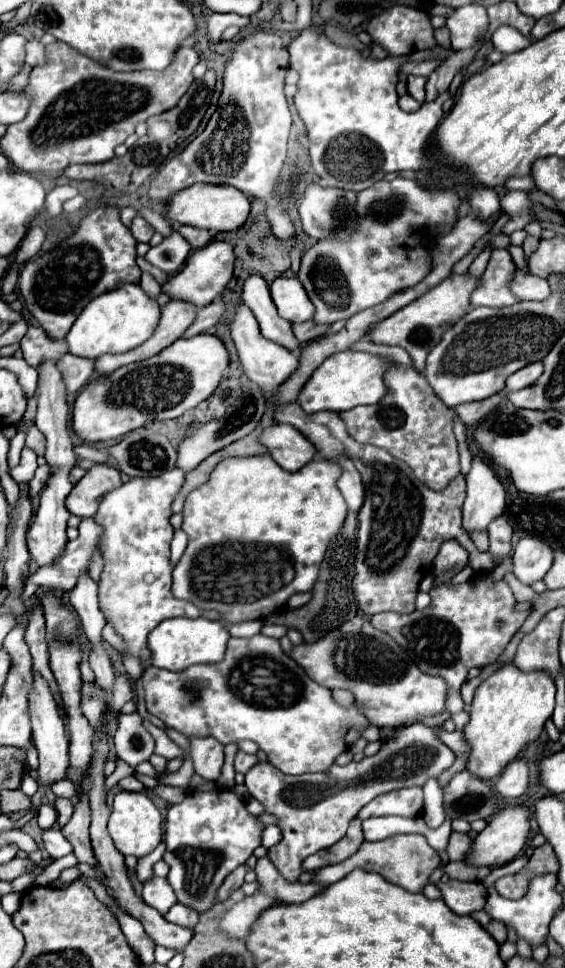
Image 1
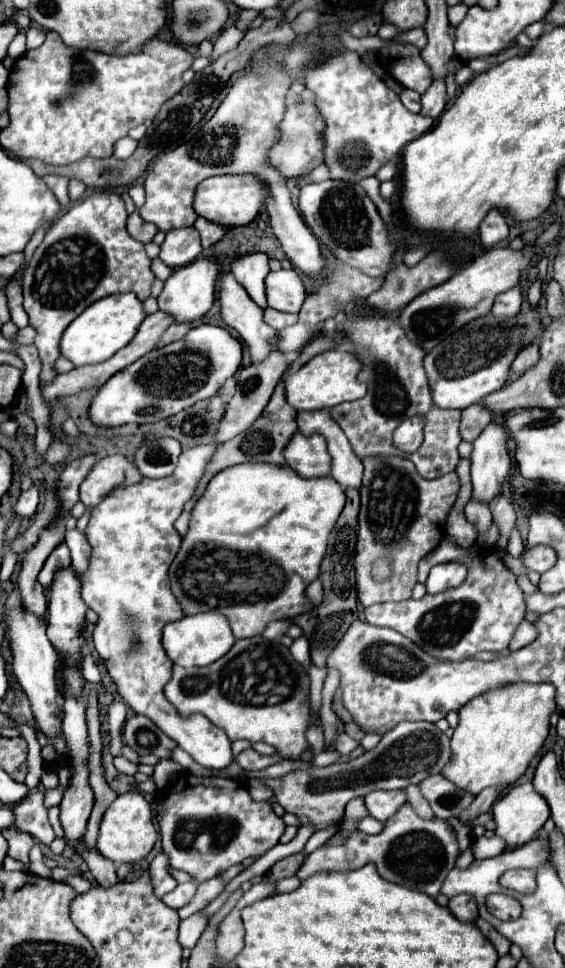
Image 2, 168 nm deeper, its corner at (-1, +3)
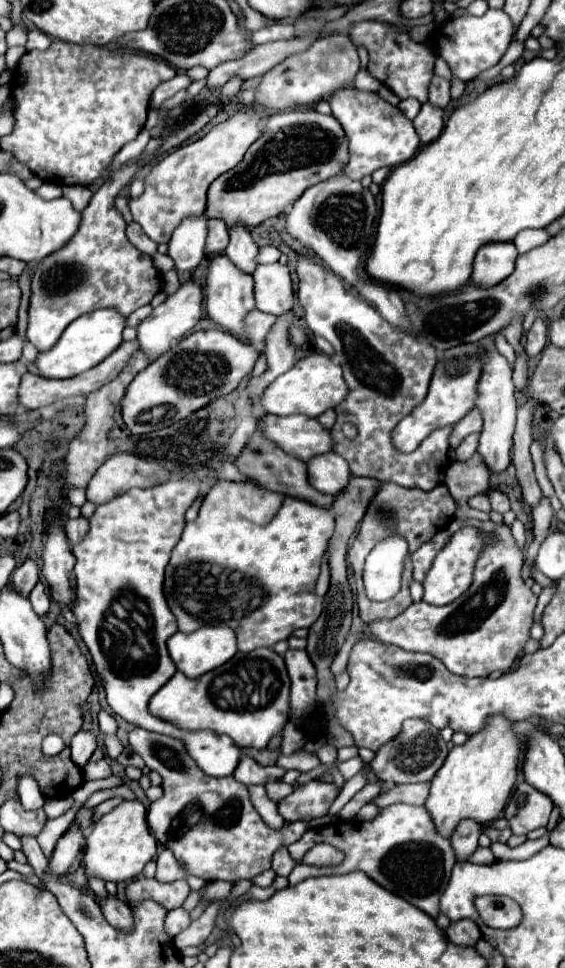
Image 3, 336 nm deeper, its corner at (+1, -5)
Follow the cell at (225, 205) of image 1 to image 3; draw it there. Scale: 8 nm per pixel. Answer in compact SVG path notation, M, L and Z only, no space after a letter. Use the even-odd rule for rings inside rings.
M316 110L272 114L262 136L248 148L244 160L236 168L218 176L210 186L206 214L224 220L228 228L234 224L254 228L266 218L282 214L306 188L340 174L346 162L348 138L334 116L324 116Z

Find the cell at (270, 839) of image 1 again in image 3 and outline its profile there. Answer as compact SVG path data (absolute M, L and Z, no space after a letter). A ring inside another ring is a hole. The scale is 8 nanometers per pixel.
M398 802L388 808L382 808L374 820L368 820L364 824L360 824L360 820L350 820L350 822L334 820L334 824L320 826L320 842L328 842L344 850L346 860L335 867L303 864L304 854L314 844L318 844L318 830L310 828L298 842L288 846L290 856L296 860L296 868L288 876L290 885L294 886L308 877L342 875L354 870L362 870L386 890L408 900L412 906L420 908L422 912L428 912L428 916L432 916L434 920L440 914L440 896L450 880L456 858L450 840L442 838L436 832L432 818L428 816L424 806Z

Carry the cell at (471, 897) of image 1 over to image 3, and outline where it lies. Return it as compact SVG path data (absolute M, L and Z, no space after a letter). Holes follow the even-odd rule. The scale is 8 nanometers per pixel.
M472 920L452 922L446 934L448 934L448 940L458 946L474 946L476 940L480 940L480 930L476 924L472 924Z

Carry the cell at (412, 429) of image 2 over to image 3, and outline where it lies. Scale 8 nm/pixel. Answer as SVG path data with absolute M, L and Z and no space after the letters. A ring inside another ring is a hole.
M462 344L462 346L446 350L444 356L440 358L436 370L434 370L426 400L422 404L418 404L412 410L412 414L406 416L394 428L394 432L392 432L394 446L400 452L412 452L436 428L452 426L458 420L462 420L474 408L474 400L478 396L476 394L476 384L478 384L480 372L482 372L482 364L480 364L480 348L478 348L478 344Z

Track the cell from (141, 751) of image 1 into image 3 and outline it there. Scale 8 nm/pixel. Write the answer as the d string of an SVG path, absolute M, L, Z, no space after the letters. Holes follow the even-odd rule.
M134 728L130 732L130 746L164 780L162 798L154 800L148 808L148 824L158 842L170 848L192 876L204 878L206 882L252 880L270 870L272 854L280 846L290 846L308 830L308 822L304 820L290 822L282 830L268 828L250 802L248 786L240 784L234 776L212 778L204 774L188 756L182 740Z

